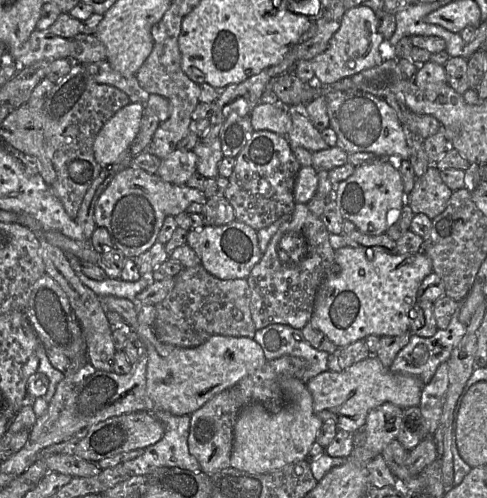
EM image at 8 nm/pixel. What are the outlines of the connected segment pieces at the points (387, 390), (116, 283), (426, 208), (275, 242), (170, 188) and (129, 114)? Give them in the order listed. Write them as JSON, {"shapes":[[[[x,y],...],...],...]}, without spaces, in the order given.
{"shapes":[[[[370,355],[339,372],[321,372],[306,383],[313,398],[315,414],[323,422],[333,420],[339,430],[350,433],[362,430],[369,412],[385,402],[394,403],[402,409],[419,406],[425,385],[417,376],[392,372],[376,355]]],[[[70,253],[65,254],[80,281],[90,288],[99,298],[104,296],[115,296],[133,301],[141,291],[154,281],[152,274],[145,274],[136,282],[111,279],[108,277],[102,281],[96,281],[83,274],[82,262],[76,256]]],[[[430,165],[425,174],[416,178],[412,191],[405,196],[405,203],[414,214],[422,213],[433,220],[446,209],[452,193],[441,178],[441,171]]],[[[296,203],[289,220],[271,238],[260,261],[247,277],[250,310],[256,330],[278,323],[302,329],[312,317],[317,291],[328,273],[339,273],[329,231],[306,204]]],[[[130,166],[116,174],[99,196],[94,220],[96,226],[108,230],[114,248],[120,250],[126,258],[135,259],[157,241],[167,216],[176,216],[186,211],[193,202],[205,205],[206,201],[203,191],[188,187],[186,184],[165,182],[156,174],[149,174],[139,167]]],[[[129,103],[117,111],[101,128],[93,144],[97,163],[105,168],[116,162],[136,138],[145,106]]]]}

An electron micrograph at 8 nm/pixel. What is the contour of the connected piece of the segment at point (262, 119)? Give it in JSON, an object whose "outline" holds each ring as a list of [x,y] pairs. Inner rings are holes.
{"outline":[[[260,102],[251,112],[254,131],[269,130],[286,136],[292,128],[289,108],[278,102]]]}

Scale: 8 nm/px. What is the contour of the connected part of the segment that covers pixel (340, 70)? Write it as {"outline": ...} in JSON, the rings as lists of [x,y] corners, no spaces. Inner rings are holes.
{"outline":[[[366,6],[353,7],[344,13],[340,28],[332,36],[328,48],[311,60],[315,82],[321,86],[331,85],[343,78],[378,66],[386,59],[395,59],[386,53],[385,48],[386,41],[378,30],[376,13]]]}

